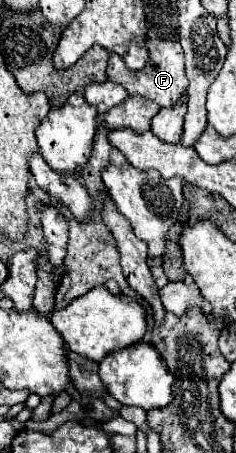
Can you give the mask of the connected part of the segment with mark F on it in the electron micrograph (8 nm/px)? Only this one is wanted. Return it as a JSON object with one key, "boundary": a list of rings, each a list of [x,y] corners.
{"boundary":[[[147,36],[147,66],[143,66],[143,70],[129,70],[119,56],[111,54],[107,64],[107,76],[109,80],[125,86],[125,90],[131,96],[149,98],[157,102],[161,108],[175,106],[175,102],[187,92],[187,76],[181,44],[177,40],[163,40],[159,36]]]}

